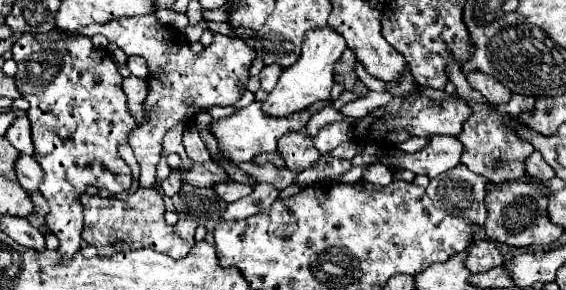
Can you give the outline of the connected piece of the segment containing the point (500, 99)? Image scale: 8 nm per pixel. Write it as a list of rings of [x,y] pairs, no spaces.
[[[470,71],[468,73],[468,83],[482,93],[482,97],[488,101],[488,103],[508,103],[508,99],[512,97],[512,93],[502,85],[498,83],[494,77],[490,75],[484,75],[480,71]]]

